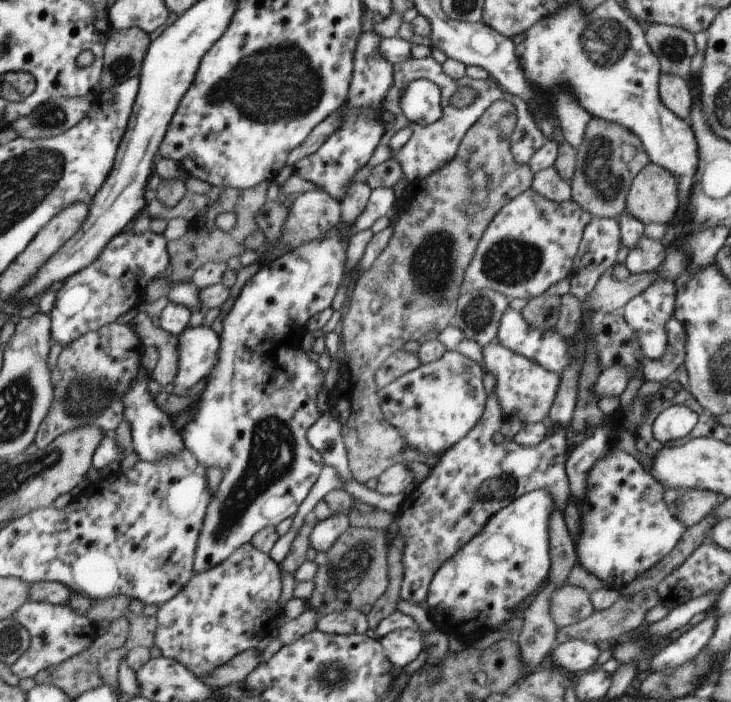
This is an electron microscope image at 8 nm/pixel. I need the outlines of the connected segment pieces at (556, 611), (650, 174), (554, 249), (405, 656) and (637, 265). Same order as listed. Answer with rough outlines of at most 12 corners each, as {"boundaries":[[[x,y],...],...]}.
{"boundaries":[[[565,584],[551,594],[549,614],[558,630],[593,612],[589,594]],[[650,162],[634,178],[625,212],[645,226],[670,224],[676,178]],[[526,190],[487,226],[462,292],[540,297],[592,218]],[[418,629],[380,638],[394,668],[404,669],[426,646]],[[645,235],[625,262],[631,275],[656,273],[668,248]]]}

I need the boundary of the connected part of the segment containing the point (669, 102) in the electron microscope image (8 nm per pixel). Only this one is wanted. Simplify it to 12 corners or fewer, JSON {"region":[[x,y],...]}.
{"region":[[662,74],[659,94],[689,121],[695,94],[686,78]]}

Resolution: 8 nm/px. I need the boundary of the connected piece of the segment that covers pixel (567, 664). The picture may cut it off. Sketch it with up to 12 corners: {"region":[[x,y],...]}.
{"region":[[564,640],[552,653],[566,674],[591,671],[603,646]]}

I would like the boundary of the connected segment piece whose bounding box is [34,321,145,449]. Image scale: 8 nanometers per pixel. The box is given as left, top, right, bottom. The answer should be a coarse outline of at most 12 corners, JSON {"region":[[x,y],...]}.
{"region":[[128,321],[64,346],[34,442],[113,434],[144,349]]}

